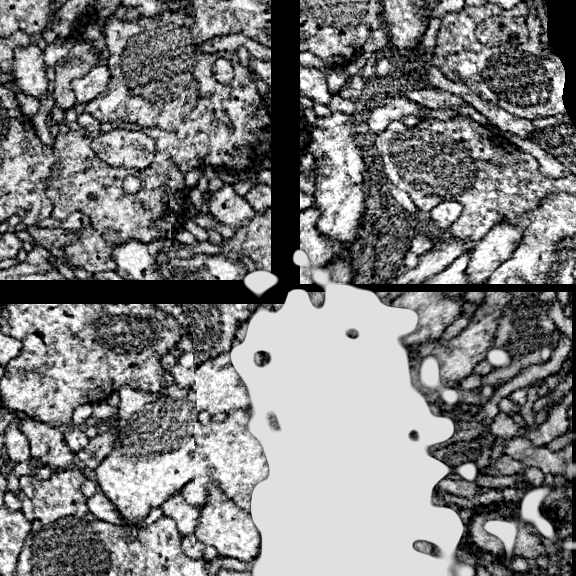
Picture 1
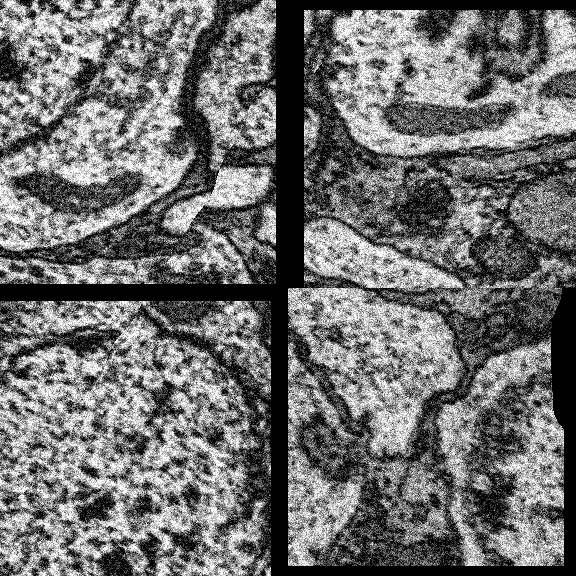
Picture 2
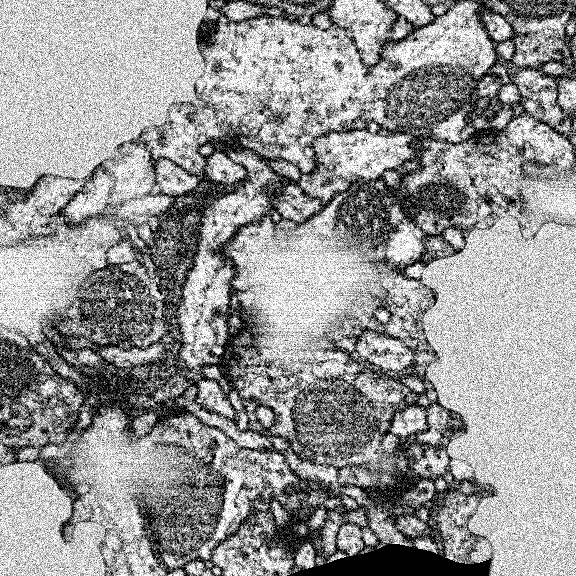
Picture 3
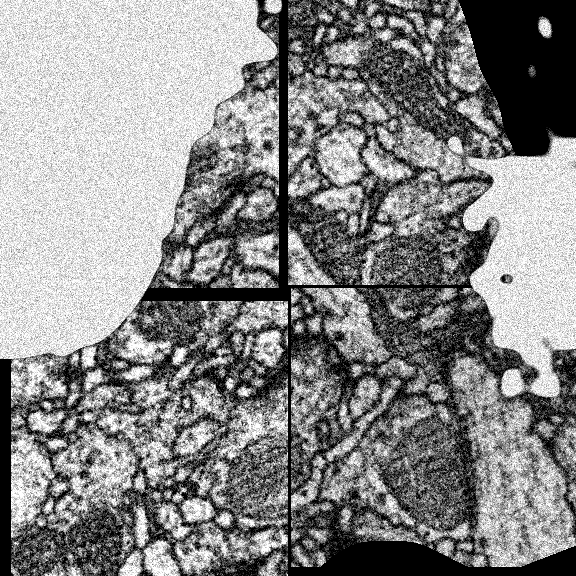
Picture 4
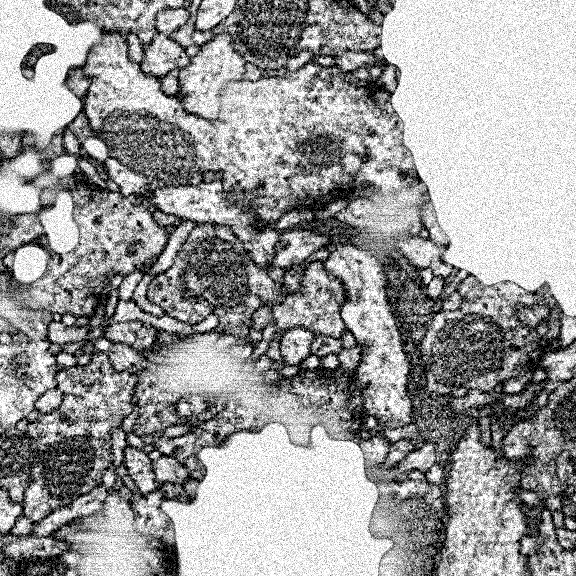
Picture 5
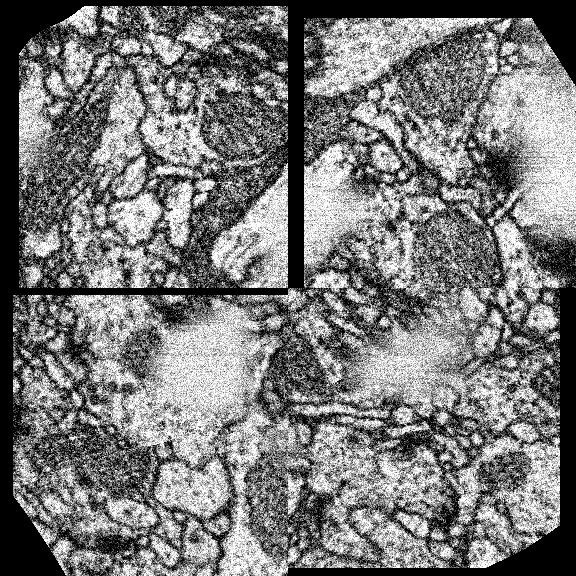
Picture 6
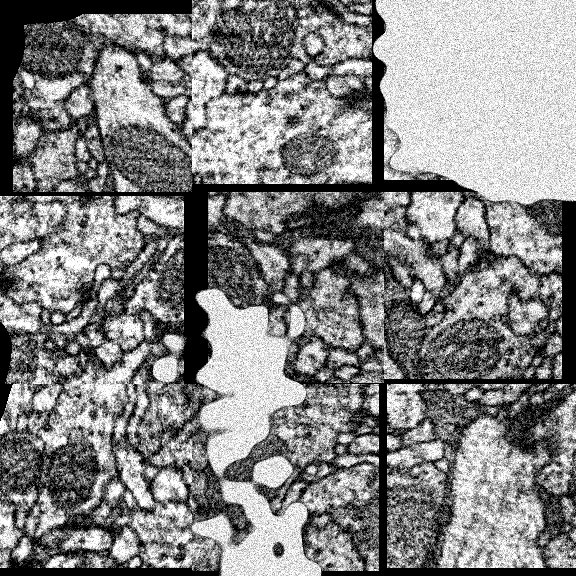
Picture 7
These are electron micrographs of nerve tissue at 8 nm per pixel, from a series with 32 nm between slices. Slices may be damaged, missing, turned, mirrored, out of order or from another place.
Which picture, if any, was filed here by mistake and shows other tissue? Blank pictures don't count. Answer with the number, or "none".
2

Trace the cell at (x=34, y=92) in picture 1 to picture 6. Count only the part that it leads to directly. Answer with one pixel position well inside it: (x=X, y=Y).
(x=540, y=317)

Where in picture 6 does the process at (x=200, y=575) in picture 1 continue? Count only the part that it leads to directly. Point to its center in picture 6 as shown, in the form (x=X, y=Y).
(x=167, y=554)

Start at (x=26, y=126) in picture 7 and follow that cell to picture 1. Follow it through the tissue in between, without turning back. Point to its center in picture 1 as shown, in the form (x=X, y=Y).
(x=18, y=451)

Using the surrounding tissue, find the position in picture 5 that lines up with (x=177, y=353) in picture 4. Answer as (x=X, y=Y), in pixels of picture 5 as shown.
(x=210, y=319)

